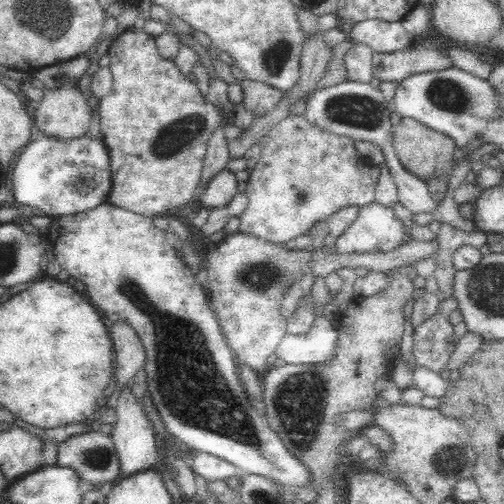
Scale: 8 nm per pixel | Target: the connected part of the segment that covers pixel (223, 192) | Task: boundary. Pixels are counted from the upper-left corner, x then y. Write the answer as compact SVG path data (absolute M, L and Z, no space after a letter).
M228 169L218 172L204 188L204 192L197 194L195 203L208 210L221 208L229 204L231 198L239 192L236 175Z

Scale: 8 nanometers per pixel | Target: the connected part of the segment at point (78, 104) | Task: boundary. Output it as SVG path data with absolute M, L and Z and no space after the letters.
M74 79L64 86L56 88L56 90L45 88L43 91L44 97L40 100L40 105L35 107L33 114L36 124L44 135L64 138L65 140L86 136L93 111L78 87L78 80Z

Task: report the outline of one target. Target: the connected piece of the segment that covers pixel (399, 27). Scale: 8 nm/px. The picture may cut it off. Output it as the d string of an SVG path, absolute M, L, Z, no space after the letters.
M368 19L354 24L347 39L353 44L368 43L374 52L381 53L402 50L414 42L401 21L380 19Z

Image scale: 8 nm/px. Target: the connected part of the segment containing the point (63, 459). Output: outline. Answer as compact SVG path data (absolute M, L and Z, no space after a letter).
M90 431L70 436L58 444L57 465L73 468L82 481L93 483L115 481L120 474L120 459L111 435Z

